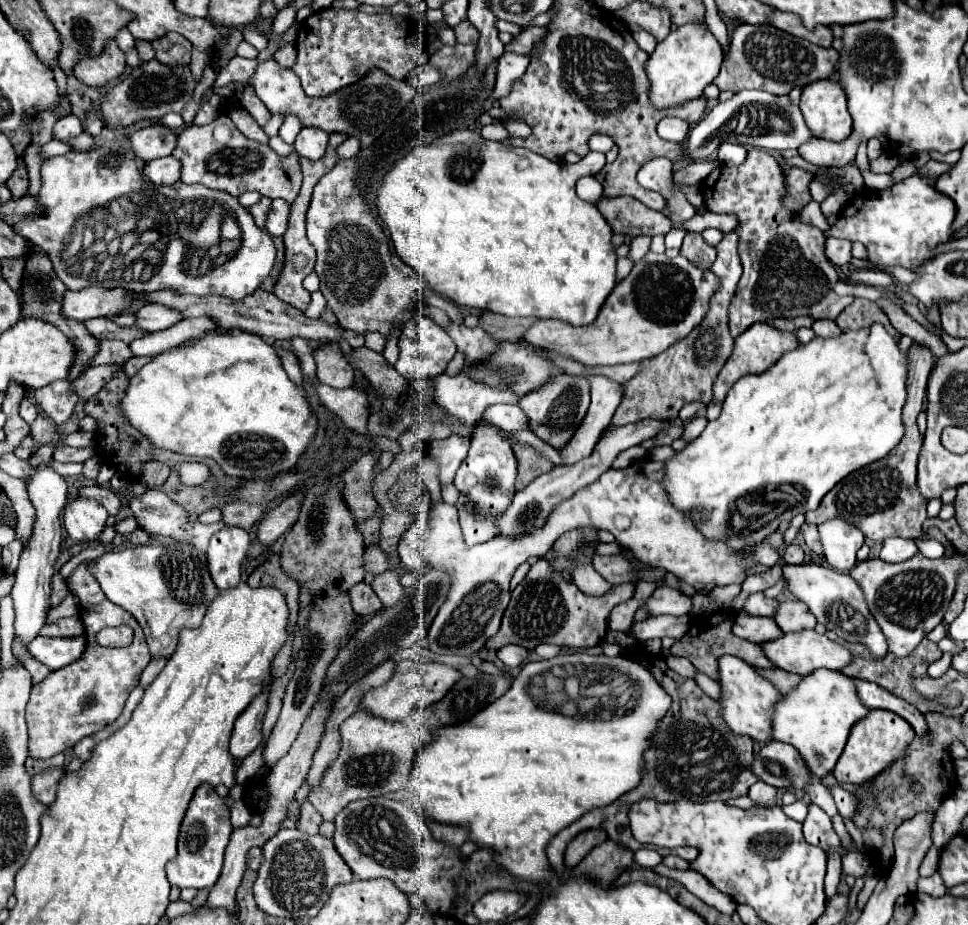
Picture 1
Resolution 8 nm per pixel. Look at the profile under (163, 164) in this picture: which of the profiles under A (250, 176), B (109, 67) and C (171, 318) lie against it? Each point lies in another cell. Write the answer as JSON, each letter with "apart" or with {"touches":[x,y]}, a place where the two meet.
{"A":{"touches":[180,165]},"B":"apart","C":"apart"}

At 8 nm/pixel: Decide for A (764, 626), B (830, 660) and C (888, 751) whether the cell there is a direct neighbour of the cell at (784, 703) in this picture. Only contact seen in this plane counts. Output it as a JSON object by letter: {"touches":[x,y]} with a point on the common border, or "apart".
{"A":"apart","B":{"touches":[821,667]},"C":{"touches":[847,738]}}

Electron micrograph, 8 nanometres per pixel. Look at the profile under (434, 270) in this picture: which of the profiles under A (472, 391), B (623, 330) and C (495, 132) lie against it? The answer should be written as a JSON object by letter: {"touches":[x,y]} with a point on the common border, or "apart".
{"A":"apart","B":{"touches":[582,325]},"C":{"touches":[489,138]}}

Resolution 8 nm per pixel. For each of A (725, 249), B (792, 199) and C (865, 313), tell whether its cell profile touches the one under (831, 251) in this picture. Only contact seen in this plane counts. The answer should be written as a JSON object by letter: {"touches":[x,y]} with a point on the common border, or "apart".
{"A":"apart","B":"apart","C":"apart"}

